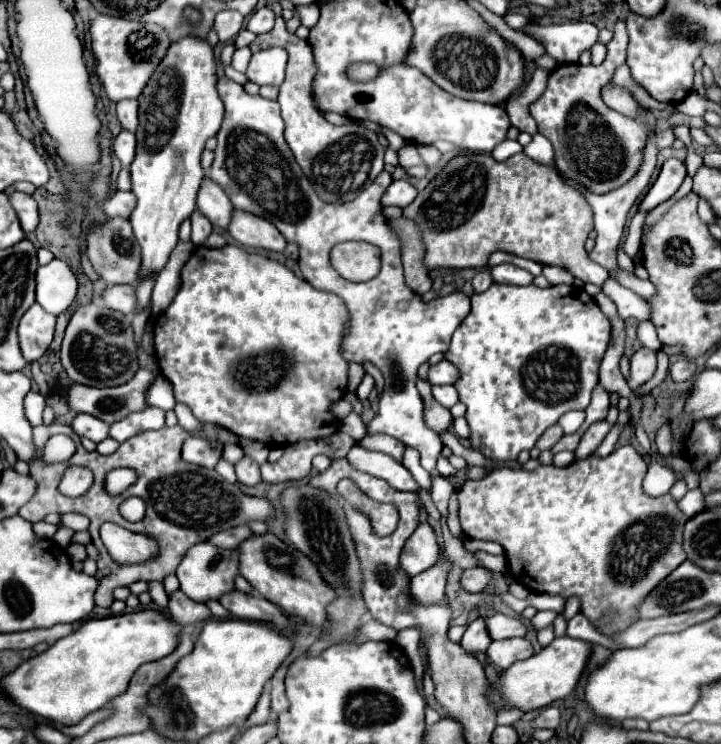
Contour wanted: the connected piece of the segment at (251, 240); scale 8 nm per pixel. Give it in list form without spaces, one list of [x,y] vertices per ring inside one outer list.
[[[240,209],[232,211],[228,233],[244,247],[256,247],[256,249],[262,247],[268,251],[284,251],[286,247],[282,233],[276,231],[272,223],[248,211],[240,211]]]

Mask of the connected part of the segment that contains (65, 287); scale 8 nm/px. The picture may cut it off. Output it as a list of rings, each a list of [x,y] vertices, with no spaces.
[[[52,259],[36,271],[36,301],[54,315],[60,315],[72,305],[76,287],[76,275],[62,259]]]

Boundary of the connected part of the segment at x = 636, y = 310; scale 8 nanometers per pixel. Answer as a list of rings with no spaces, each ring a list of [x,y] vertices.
[[[610,279],[602,287],[602,291],[616,303],[618,313],[620,313],[622,319],[634,317],[638,321],[650,321],[650,311],[648,311],[646,299],[642,299],[634,291],[628,291],[626,287],[620,287],[620,283],[616,279]]]

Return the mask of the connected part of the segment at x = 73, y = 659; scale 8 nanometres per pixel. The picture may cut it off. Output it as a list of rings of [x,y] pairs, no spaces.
[[[152,609],[88,619],[72,635],[4,677],[2,689],[14,703],[46,721],[76,725],[88,713],[106,707],[116,695],[124,693],[140,665],[170,655],[178,647],[180,629],[170,613]]]

